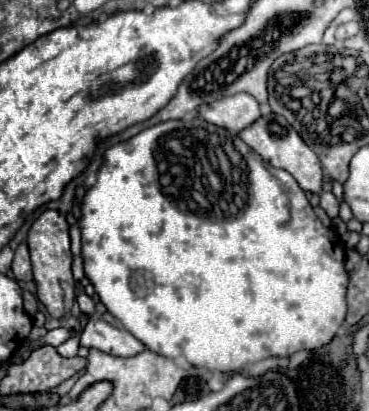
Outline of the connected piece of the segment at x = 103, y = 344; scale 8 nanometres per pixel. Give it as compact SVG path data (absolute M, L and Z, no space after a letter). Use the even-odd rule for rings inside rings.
M91 317L83 329L80 337L80 346L95 348L109 355L119 355L119 357L133 357L141 351L145 351L145 345L139 343L129 331L113 327L111 323Z

